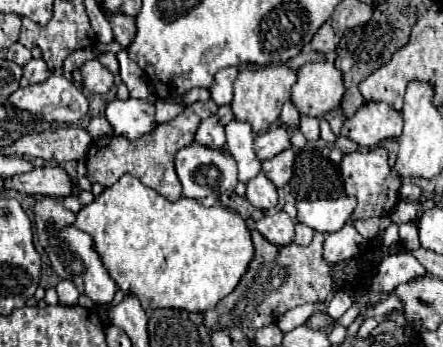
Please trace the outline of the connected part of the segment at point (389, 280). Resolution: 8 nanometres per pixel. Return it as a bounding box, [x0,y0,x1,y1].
[371,253,425,293]

